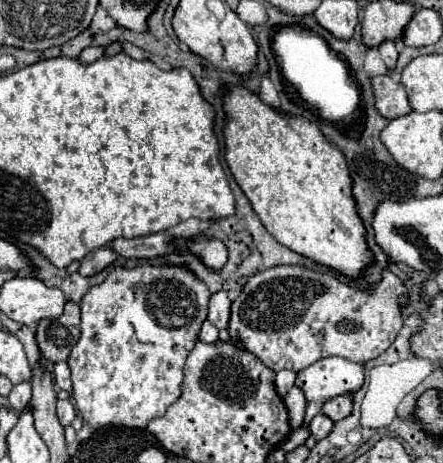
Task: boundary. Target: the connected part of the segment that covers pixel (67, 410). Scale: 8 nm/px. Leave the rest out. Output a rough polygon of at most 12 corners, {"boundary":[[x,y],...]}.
{"boundary":[[58,400],[56,412],[62,426],[76,416],[70,400]]}

